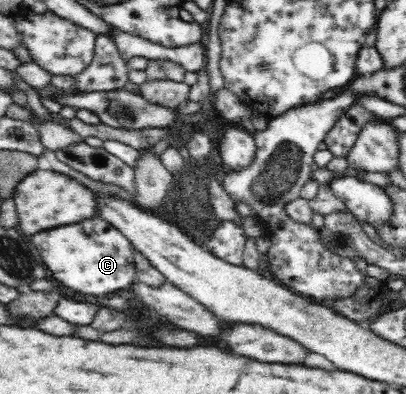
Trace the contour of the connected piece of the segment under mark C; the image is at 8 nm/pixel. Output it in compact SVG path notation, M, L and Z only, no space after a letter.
M100 215L80 224L41 230L29 239L52 278L74 292L104 296L136 281L130 239Z

